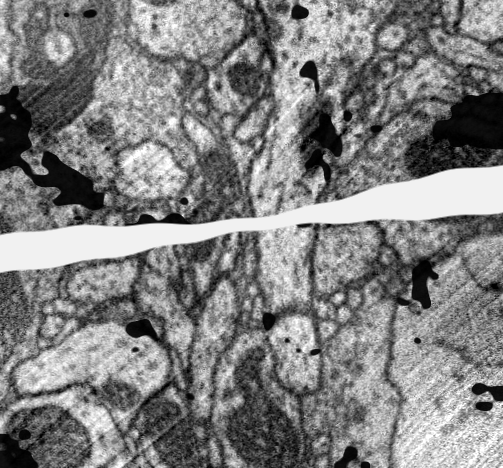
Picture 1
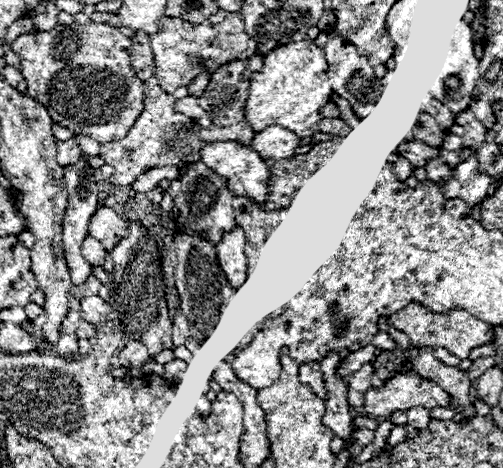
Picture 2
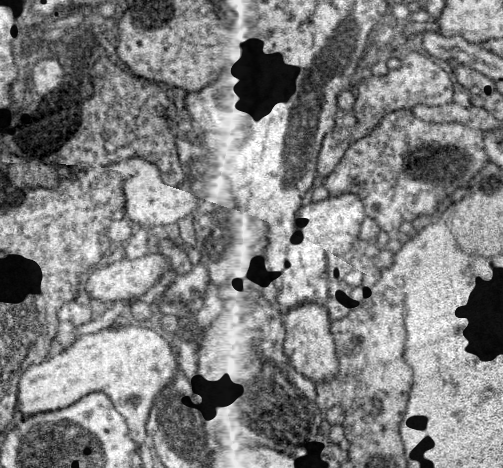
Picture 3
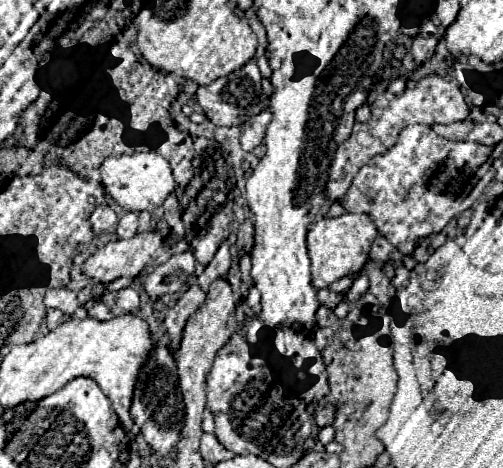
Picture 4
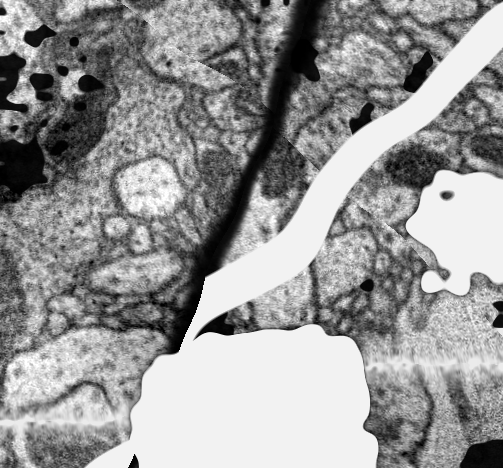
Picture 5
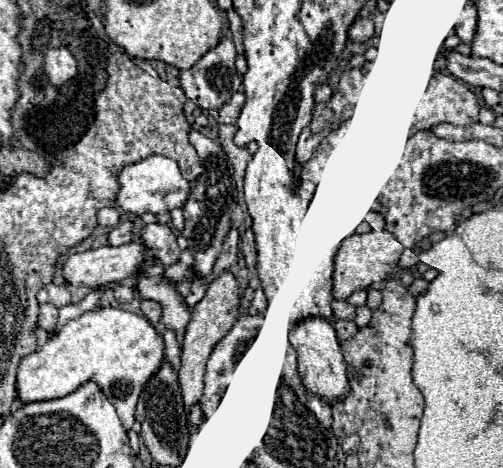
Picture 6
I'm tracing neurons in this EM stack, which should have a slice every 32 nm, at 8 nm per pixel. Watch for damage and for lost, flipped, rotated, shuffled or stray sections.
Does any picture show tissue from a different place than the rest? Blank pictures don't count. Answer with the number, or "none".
2

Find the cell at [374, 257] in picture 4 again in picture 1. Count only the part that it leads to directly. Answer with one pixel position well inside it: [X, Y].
[388, 258]

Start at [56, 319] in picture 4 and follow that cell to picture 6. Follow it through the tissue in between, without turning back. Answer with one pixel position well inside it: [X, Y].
[49, 317]

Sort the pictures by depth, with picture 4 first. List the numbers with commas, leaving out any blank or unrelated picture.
4, 5, 3, 6, 1

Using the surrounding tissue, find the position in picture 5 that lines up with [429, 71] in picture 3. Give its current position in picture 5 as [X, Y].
[375, 48]

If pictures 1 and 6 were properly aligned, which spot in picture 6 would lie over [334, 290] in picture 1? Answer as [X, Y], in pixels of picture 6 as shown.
[353, 291]

